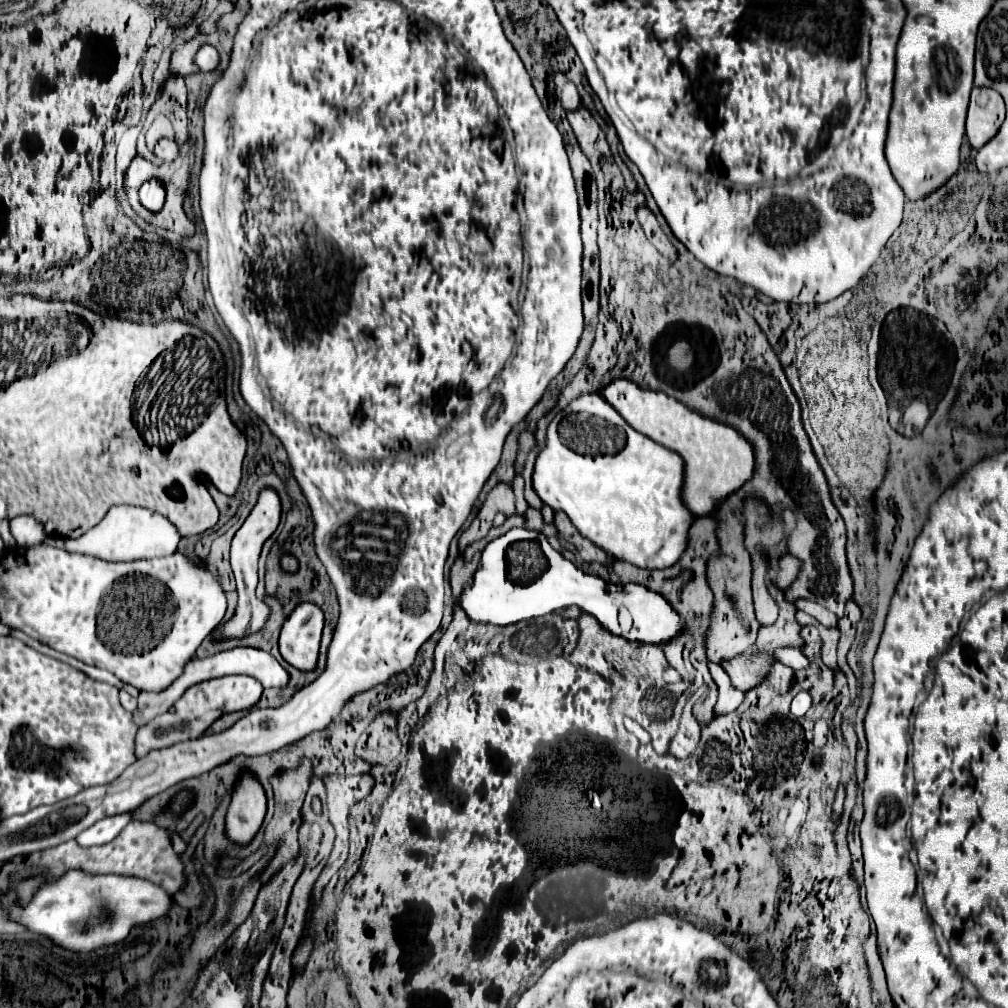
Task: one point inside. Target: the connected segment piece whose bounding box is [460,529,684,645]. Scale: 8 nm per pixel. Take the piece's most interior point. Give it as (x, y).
(491, 598)

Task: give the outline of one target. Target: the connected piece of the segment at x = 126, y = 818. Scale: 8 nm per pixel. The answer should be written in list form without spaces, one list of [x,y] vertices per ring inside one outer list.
[[[122,813],[122,815],[104,817],[104,819],[96,821],[96,825],[90,825],[88,829],[84,829],[84,831],[76,837],[76,841],[78,841],[82,847],[92,847],[92,845],[110,843],[130,821],[132,821],[132,813]]]

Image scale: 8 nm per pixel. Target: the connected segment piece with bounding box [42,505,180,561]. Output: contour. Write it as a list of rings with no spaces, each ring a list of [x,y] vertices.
[[[116,505],[106,513],[106,517],[94,529],[90,529],[82,536],[76,539],[48,536],[42,544],[68,551],[68,553],[92,555],[104,561],[134,561],[134,559],[172,555],[176,551],[178,541],[180,541],[180,533],[160,513],[154,513],[144,507]]]

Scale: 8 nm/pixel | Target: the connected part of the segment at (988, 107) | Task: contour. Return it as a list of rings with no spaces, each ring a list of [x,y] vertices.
[[[974,87],[966,119],[966,133],[970,145],[974,149],[986,145],[996,135],[1002,121],[1004,121],[1004,99],[1000,97],[1000,93],[988,87]]]

